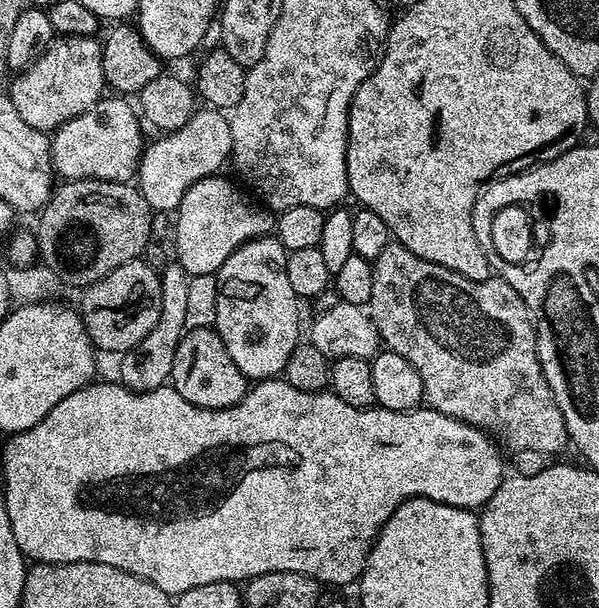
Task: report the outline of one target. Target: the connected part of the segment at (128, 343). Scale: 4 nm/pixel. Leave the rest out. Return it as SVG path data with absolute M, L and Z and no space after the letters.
M144 259L114 267L110 275L95 281L83 290L84 298L78 304L78 312L84 320L88 338L97 350L123 355L133 349L160 321L162 311L162 283L160 273Z

